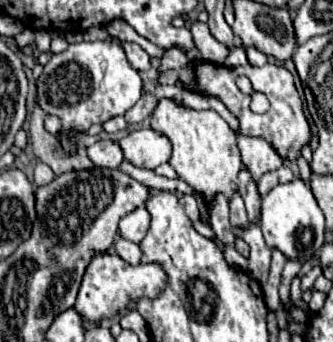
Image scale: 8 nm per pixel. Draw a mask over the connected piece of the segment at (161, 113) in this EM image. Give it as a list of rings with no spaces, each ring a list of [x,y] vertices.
[[[163,98],[151,116],[151,128],[165,138],[169,138],[173,150],[169,164],[175,168],[177,176],[187,182],[197,194],[197,204],[201,212],[201,222],[209,224],[209,208],[217,194],[223,194],[227,200],[237,190],[237,174],[241,170],[241,156],[237,148],[237,140],[229,124],[211,110],[191,110],[177,106],[173,100]]]

